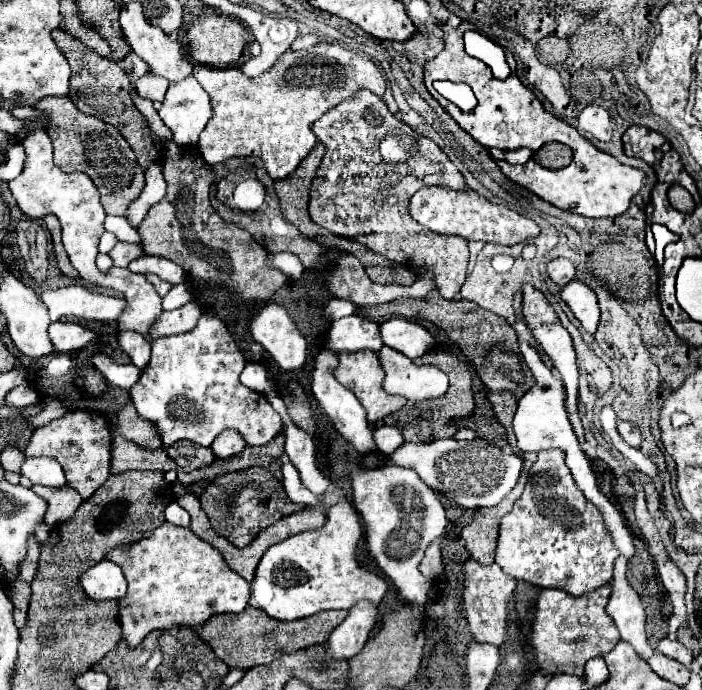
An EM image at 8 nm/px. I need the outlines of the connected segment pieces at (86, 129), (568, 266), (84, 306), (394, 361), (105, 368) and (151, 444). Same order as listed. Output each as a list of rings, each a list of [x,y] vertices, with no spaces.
[[[46,96],[36,102],[36,108],[48,112],[46,132],[54,144],[54,164],[62,172],[88,174],[100,192],[106,214],[124,216],[128,204],[144,188],[144,170],[122,134],[114,126],[80,112],[70,98]]]
[[[566,258],[550,260],[550,262],[546,264],[546,270],[548,270],[548,276],[552,278],[552,282],[556,282],[560,288],[562,288],[564,284],[568,284],[568,282],[574,278],[574,272],[576,272],[574,264],[572,264],[570,260],[566,260]]]
[[[66,286],[58,290],[48,290],[38,294],[38,298],[42,304],[46,304],[52,322],[64,320],[64,318],[110,322],[110,320],[116,320],[120,314],[120,308],[124,308],[122,298],[96,294],[82,286]]]
[[[382,348],[378,356],[386,372],[384,390],[390,394],[418,402],[438,398],[448,390],[448,376],[436,366],[416,366],[408,356],[392,348]]]
[[[94,354],[92,364],[112,386],[130,390],[140,380],[140,370],[134,364],[118,364],[106,354]]]
[[[128,402],[118,412],[118,430],[120,430],[120,434],[124,438],[140,444],[142,448],[148,448],[148,450],[162,448],[160,432],[156,428],[152,428],[152,424],[148,420],[138,416],[138,412],[136,412],[132,402]]]

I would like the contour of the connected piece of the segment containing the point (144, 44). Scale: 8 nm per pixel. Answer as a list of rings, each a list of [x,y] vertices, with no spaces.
[[[124,4],[122,12],[120,12],[120,26],[122,26],[122,32],[124,32],[132,52],[136,52],[148,64],[148,68],[150,68],[148,74],[162,76],[170,84],[176,84],[176,82],[192,76],[192,64],[186,60],[184,46],[178,40],[174,42],[170,36],[164,36],[164,32],[160,32],[160,28],[148,24],[148,20],[142,14],[140,4]]]

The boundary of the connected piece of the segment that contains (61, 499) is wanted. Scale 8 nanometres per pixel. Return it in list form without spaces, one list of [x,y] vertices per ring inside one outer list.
[[[32,486],[32,490],[48,502],[48,512],[44,518],[48,526],[54,526],[54,524],[68,520],[82,502],[82,496],[78,492],[72,492],[70,486],[62,486],[62,488]]]

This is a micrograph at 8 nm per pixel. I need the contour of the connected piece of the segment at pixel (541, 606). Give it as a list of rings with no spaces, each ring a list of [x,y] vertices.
[[[610,586],[592,590],[584,596],[570,596],[564,590],[546,588],[536,600],[536,614],[532,622],[532,648],[542,670],[550,674],[584,674],[586,660],[610,652],[620,640],[620,634],[606,614]]]

